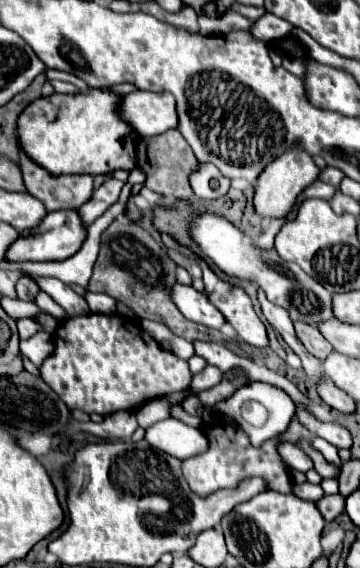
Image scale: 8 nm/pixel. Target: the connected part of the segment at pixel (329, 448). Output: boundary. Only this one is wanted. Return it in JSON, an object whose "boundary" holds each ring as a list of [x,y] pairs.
{"boundary":[[[313,437],[313,439],[311,439],[311,447],[317,449],[327,461],[333,461],[333,463],[341,465],[341,459],[339,459],[339,455],[337,455],[337,449],[335,449],[331,443],[327,443],[325,439],[317,439],[317,437]]]}

